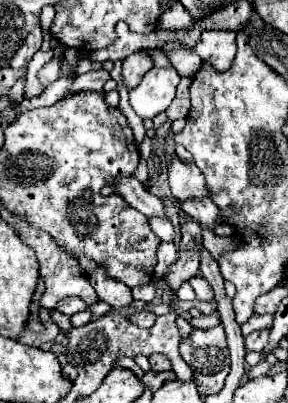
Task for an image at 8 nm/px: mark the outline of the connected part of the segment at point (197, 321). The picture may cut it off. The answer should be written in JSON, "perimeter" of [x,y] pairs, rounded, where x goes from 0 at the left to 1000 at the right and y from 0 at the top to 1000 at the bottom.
{"perimeter":[[[743,769],[743,774],[736,774],[736,779],[722,779],[722,784],[667,789],[667,794],[660,794],[660,804],[667,804],[674,814],[736,814],[736,809],[764,804],[764,774],[757,774],[757,769]]]}

